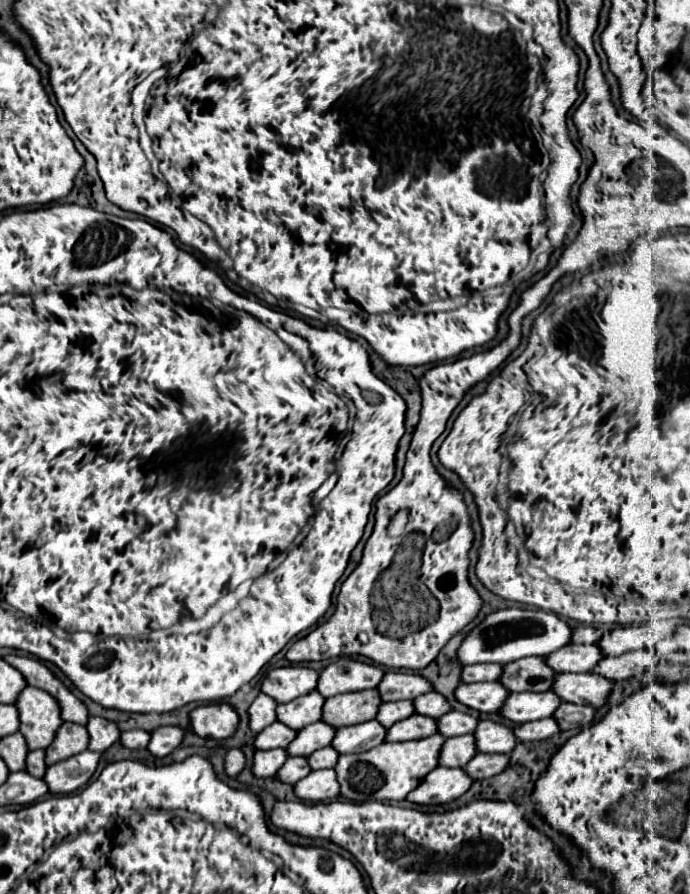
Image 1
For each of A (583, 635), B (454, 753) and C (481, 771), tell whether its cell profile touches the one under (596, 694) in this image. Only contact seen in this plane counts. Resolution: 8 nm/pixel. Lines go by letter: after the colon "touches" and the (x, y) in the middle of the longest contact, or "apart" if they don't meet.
A: apart
B: apart
C: apart

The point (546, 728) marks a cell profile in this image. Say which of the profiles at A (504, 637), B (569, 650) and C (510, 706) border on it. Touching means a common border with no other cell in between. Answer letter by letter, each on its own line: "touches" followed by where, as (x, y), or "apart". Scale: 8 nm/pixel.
A: apart
B: apart
C: touches (534, 720)

